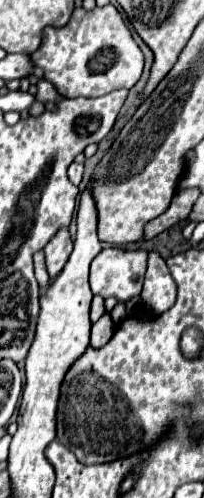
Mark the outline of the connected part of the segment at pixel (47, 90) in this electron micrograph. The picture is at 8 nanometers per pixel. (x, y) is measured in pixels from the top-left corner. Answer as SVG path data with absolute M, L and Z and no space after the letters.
M41 79L37 83L37 99L41 103L57 103L57 101L61 101L61 97L55 91L55 87L49 85L49 81L45 81L45 79Z

